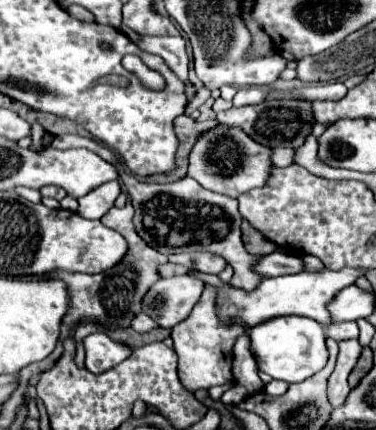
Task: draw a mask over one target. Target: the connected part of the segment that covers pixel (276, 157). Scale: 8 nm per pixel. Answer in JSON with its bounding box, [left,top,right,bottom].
[272,148,292,166]

